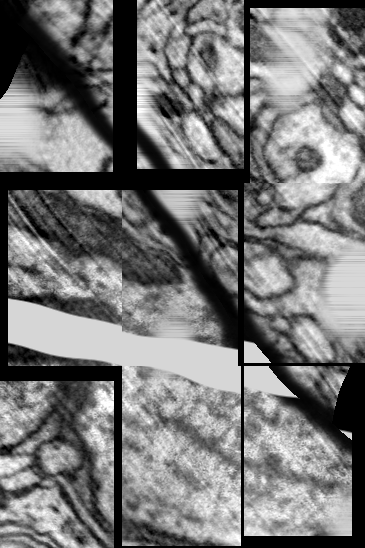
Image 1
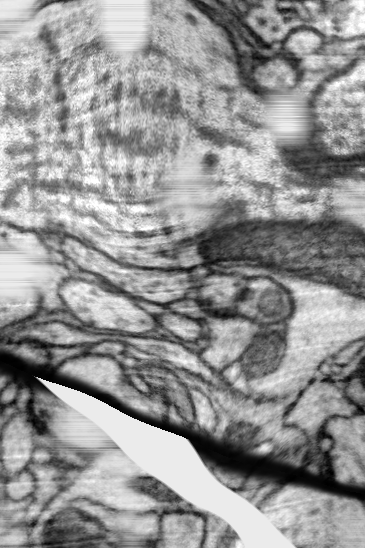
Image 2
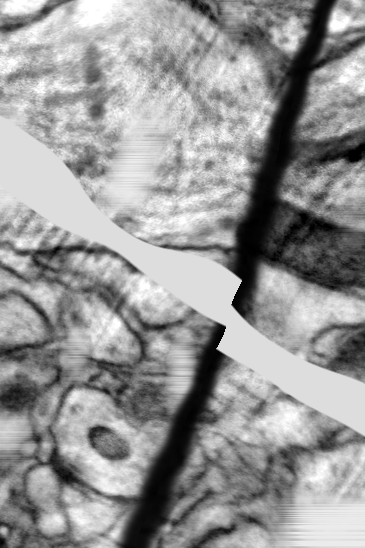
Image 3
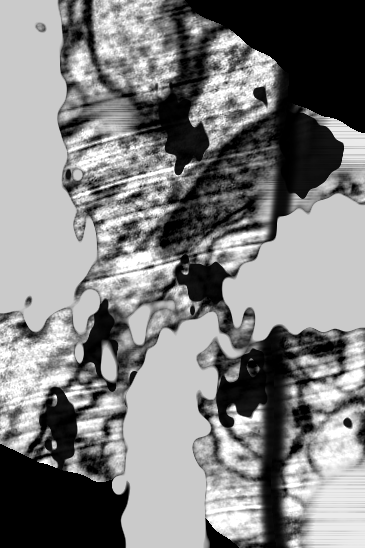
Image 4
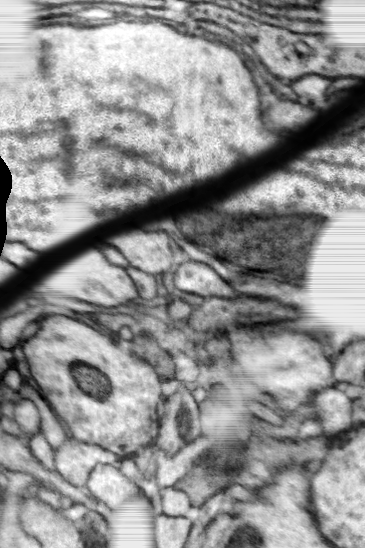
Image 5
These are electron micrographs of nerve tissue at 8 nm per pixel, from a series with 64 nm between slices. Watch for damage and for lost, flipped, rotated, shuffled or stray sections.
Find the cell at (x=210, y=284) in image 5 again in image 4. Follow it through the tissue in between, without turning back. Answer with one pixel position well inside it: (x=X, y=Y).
(x=231, y=253)

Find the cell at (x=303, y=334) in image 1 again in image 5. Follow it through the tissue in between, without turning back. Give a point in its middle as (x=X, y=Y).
(x=19, y=255)

